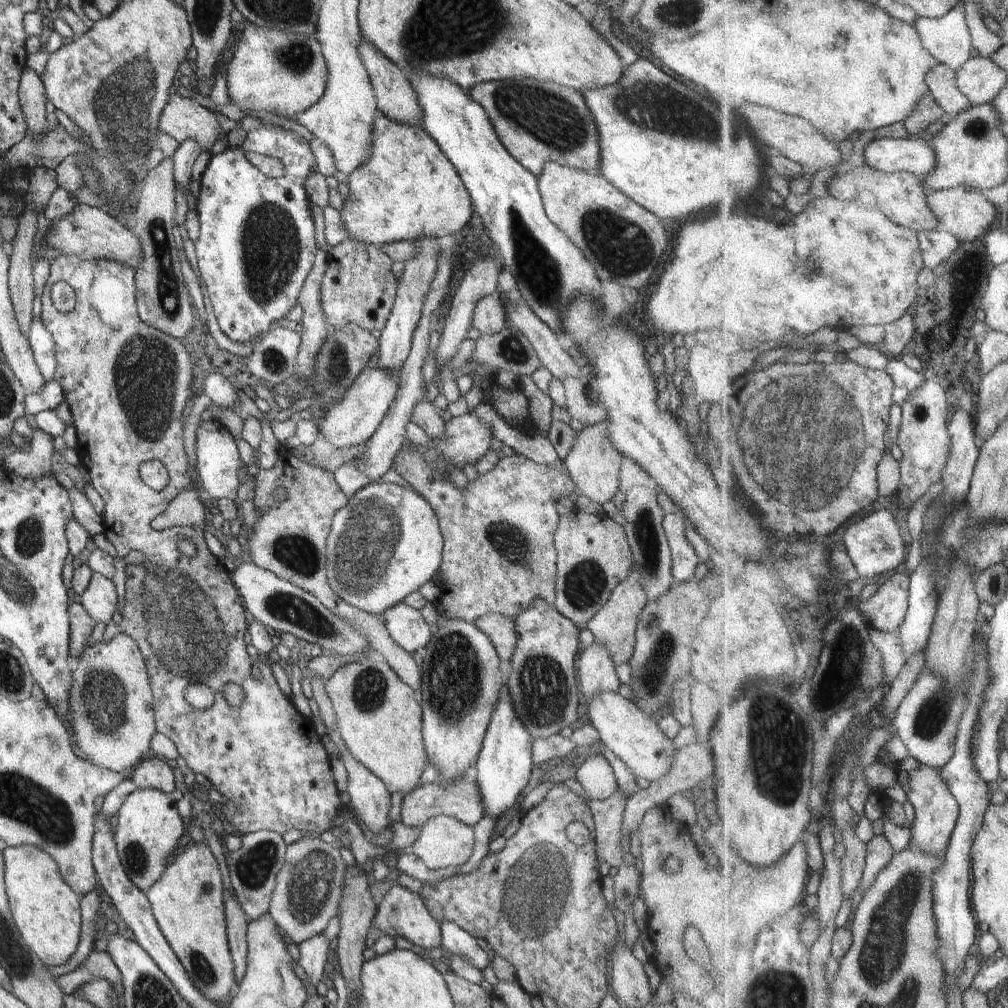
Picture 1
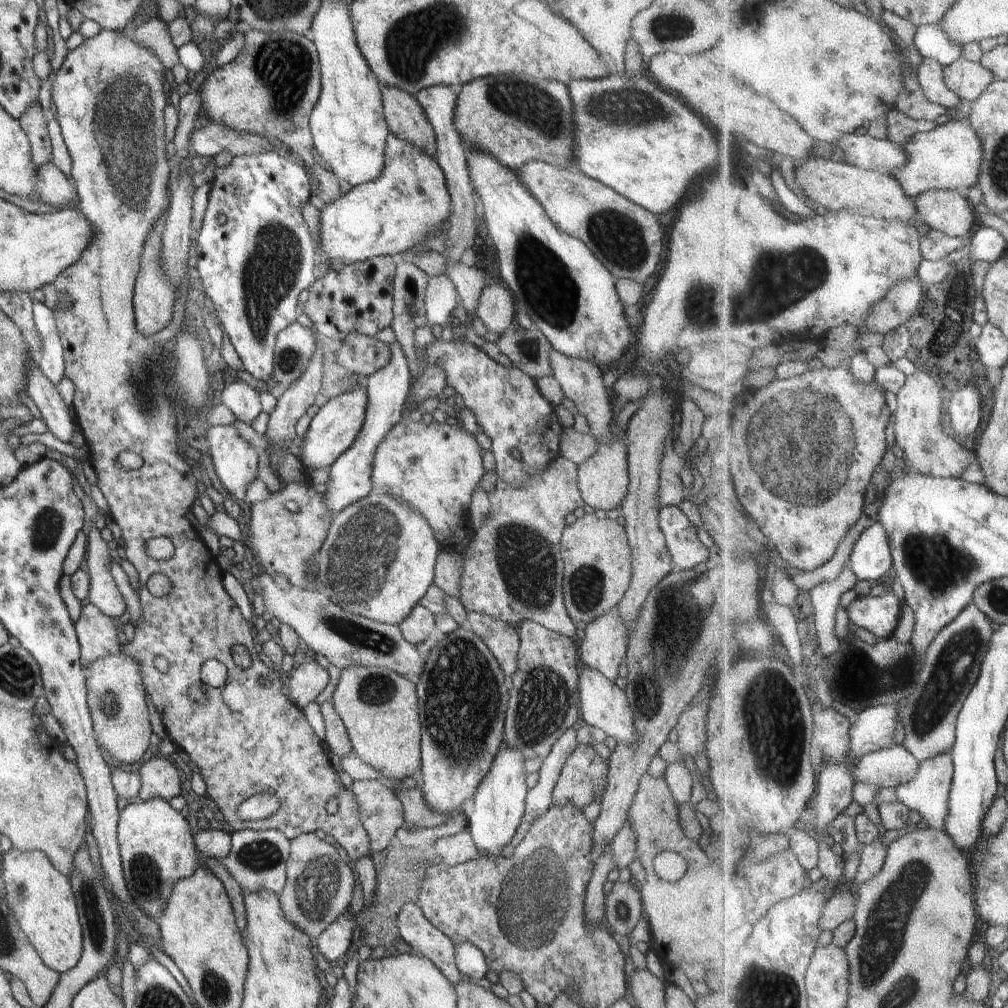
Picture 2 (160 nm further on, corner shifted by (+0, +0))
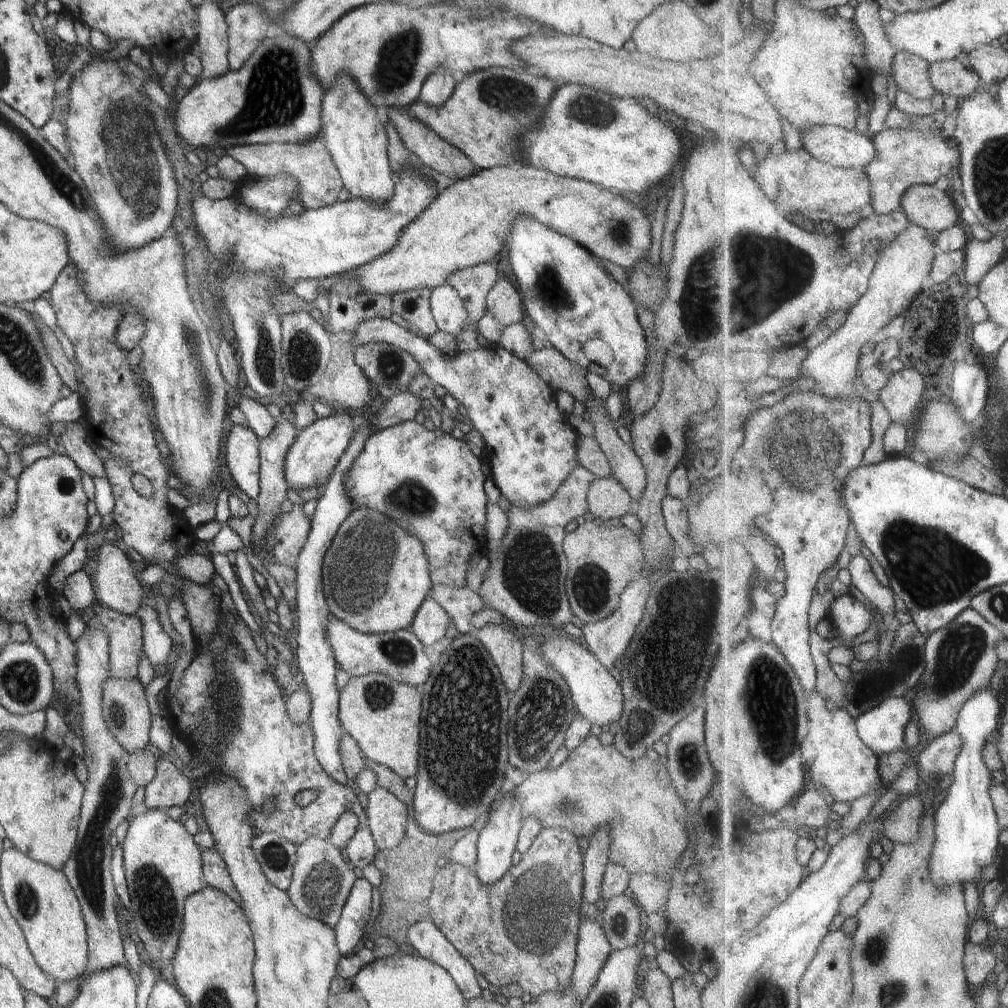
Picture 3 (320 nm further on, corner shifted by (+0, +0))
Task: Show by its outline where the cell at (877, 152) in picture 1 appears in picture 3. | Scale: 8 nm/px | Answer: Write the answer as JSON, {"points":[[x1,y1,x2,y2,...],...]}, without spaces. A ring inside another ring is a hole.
{"points":[[817,124,803,133,805,148,819,161,837,167,866,168,879,156,870,134,838,125]]}

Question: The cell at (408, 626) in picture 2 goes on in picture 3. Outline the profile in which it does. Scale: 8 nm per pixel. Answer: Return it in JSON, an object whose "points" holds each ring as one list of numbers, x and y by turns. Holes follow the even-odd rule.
{"points":[[428,594,417,610,409,631,418,637,423,646,432,646,446,636,449,624,451,618,448,613]]}

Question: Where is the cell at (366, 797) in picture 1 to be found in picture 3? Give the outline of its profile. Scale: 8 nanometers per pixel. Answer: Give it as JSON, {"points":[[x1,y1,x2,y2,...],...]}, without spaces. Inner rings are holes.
{"points":[[378,786,363,801,363,805,377,850,386,852,402,843,406,837,408,812,397,796]]}

